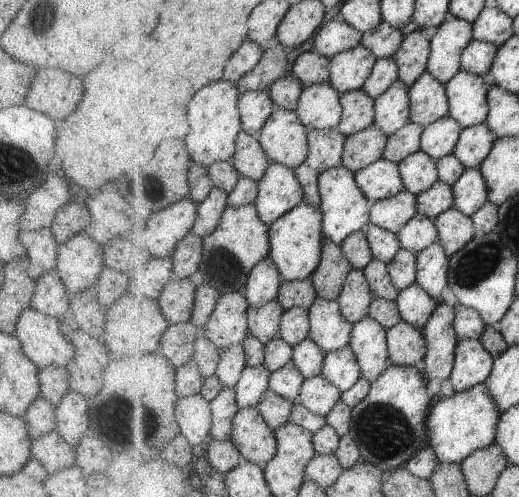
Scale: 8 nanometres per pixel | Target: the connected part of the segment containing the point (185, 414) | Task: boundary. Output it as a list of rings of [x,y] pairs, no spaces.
[[[201,394],[180,398],[175,409],[175,419],[187,441],[192,445],[210,442],[213,429],[213,410]]]

